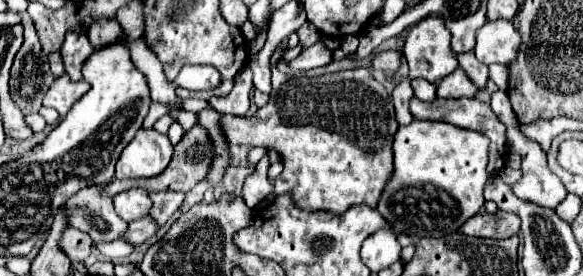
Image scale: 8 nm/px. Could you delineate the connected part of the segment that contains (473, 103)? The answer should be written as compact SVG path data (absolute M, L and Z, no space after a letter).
M411 98L411 114L417 120L443 120L443 122L451 122L453 126L459 128L467 128L467 130L477 130L481 134L485 134L491 140L491 152L489 152L489 168L487 172L491 176L497 176L503 168L505 168L505 156L507 156L507 136L503 130L503 124L499 122L499 118L495 118L495 112L491 110L491 106L487 102L481 102L479 98L453 98L453 100L443 100L437 98L433 102L421 102L419 98Z

